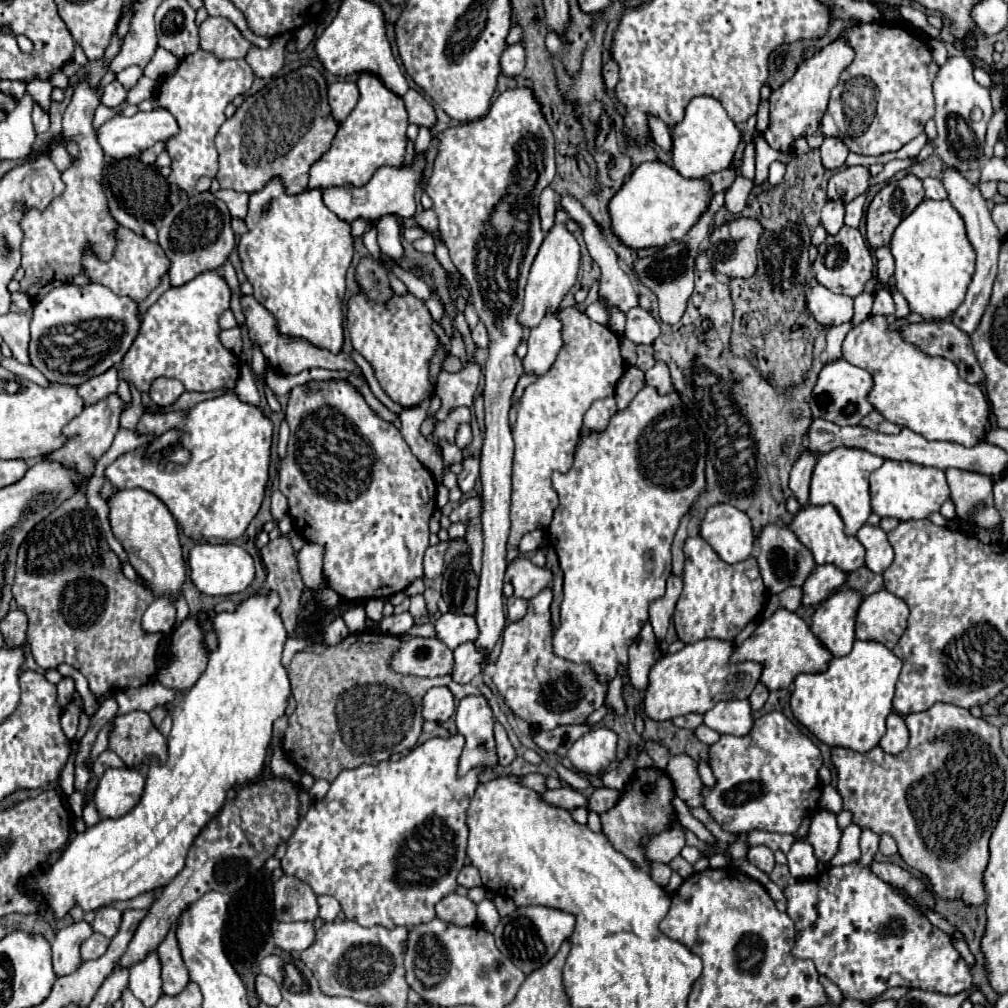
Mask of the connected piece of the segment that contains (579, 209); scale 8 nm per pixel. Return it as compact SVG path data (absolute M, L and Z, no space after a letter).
M561 195L561 201L559 201L559 207L581 227L581 231L583 231L583 239L585 239L585 243L587 243L587 251L589 251L589 255L593 257L593 261L601 267L601 297L603 297L603 301L597 301L597 303L591 303L591 305L587 305L587 309L585 309L585 315L589 317L589 319L593 319L593 321L597 321L597 323L601 323L601 325L605 325L607 323L607 317L609 317L609 311L607 311L607 307L609 305L615 305L615 307L619 307L623 313L627 313L629 309L633 309L633 307L637 307L637 301L639 301L639 295L637 295L637 289L633 287L633 283L629 281L629 277L627 277L627 273L619 267L619 259L617 259L617 255L615 255L615 251L607 245L607 241L601 237L601 233L599 233L599 227L597 227L597 223L591 219L591 215L589 215L589 211L575 199L575 197L571 197L571 195Z

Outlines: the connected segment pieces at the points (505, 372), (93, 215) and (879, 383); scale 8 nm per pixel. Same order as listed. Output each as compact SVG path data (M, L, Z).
M509 89L497 97L497 101L489 107L489 113L477 121L469 121L457 127L449 127L437 133L437 157L433 161L433 169L425 187L425 193L433 201L433 211L439 219L439 231L449 249L451 261L457 271L471 283L473 305L479 319L485 323L489 331L489 361L485 363L485 441L481 451L481 483L483 483L483 571L479 581L479 597L477 597L477 613L475 621L479 627L479 635L475 639L477 651L485 653L485 663L489 663L489 655L503 633L505 627L505 611L503 611L503 573L507 567L507 537L509 537L509 497L511 497L511 461L513 461L513 439L507 421L507 413L511 407L511 395L517 385L517 379L523 373L521 359L515 355L517 345L521 343L523 329L517 325L515 317L523 305L523 293L531 263L545 239L539 225L539 195L555 177L555 143L553 133L541 113L539 103L533 97L531 89Z
M77 83L75 95L63 113L61 137L65 149L71 155L73 163L61 173L65 191L57 195L45 211L29 209L21 219L23 241L21 241L21 267L25 269L25 279L21 281L21 291L31 297L33 303L45 297L45 289L53 281L73 283L75 275L83 273L81 257L89 249L101 261L113 257L117 245L117 227L119 223L111 217L107 207L107 195L103 191L103 151L97 145L93 129L93 113L99 105L95 91L87 83Z
M871 315L861 325L853 327L843 341L843 359L855 367L861 367L873 375L873 389L869 393L871 405L891 423L917 431L929 441L953 441L965 447L977 445L985 437L985 423L989 419L989 401L979 385L969 385L957 375L955 363L943 357L929 357L911 343L903 341L899 331L887 329L883 315Z

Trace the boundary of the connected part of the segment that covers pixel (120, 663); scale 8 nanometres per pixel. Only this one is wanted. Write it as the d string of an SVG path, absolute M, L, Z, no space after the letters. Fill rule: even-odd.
M75 493L73 497L69 497L65 503L61 503L61 507L57 507L49 517L45 517L29 535L27 539L21 543L19 547L19 555L17 555L17 575L15 575L15 585L13 585L13 597L19 605L19 609L23 609L29 617L29 629L27 629L27 641L31 645L31 653L33 653L33 659L35 663L41 667L41 669L57 669L59 663L69 663L73 667L77 667L89 681L89 687L93 691L93 695L101 697L101 695L107 695L107 693L115 693L119 689L125 689L125 687L141 687L141 685L147 685L153 681L155 673L157 673L157 663L155 663L155 649L157 649L157 643L161 639L161 635L149 635L141 629L141 615L145 613L145 609L149 607L149 603L153 603L153 593L145 587L141 587L139 583L135 581L129 581L123 571L121 571L121 561L119 557L109 549L107 541L105 541L105 535L103 535L103 529L99 527L99 517L97 513L87 505L87 497L85 493Z

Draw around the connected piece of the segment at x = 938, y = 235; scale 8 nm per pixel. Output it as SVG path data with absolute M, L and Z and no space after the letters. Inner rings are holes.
M925 199L909 217L905 217L899 227L893 233L891 239L891 255L895 259L895 287L897 291L907 299L909 309L913 313L919 313L923 321L945 321L953 315L953 311L961 305L965 299L967 285L971 281L971 275L975 271L975 251L965 235L965 223L961 215L951 207L951 203L945 201L933 201Z

